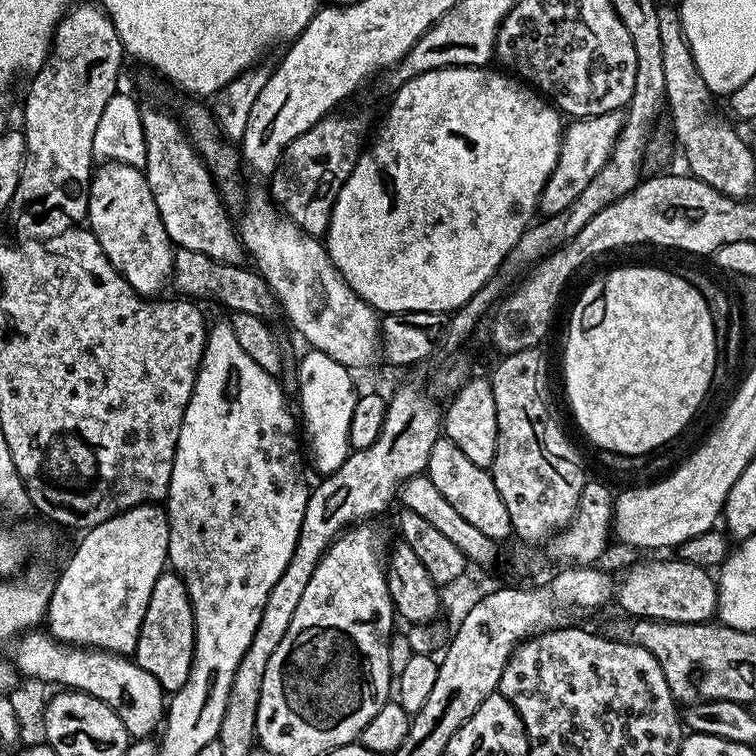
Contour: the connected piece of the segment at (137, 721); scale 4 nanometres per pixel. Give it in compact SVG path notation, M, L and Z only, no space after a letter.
M29 630L23 633L15 641L14 647L16 647L14 663L21 677L40 679L47 686L60 684L56 686L85 692L98 698L98 702L106 702L106 706L110 706L110 710L114 710L114 714L122 718L122 726L126 726L129 737L148 738L153 735L152 731L155 733L161 727L166 716L166 693L161 688L158 678L154 678L154 674L146 674L146 670L142 670L142 666L135 664L127 655L119 652L101 652L98 648L65 646L44 630Z

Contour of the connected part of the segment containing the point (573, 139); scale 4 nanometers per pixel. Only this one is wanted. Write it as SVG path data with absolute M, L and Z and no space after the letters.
M623 111L607 112L597 116L582 116L567 121L560 138L560 157L554 170L548 175L544 189L540 191L539 211L544 214L565 212L572 203L590 186L590 182L610 158L612 148L624 125Z

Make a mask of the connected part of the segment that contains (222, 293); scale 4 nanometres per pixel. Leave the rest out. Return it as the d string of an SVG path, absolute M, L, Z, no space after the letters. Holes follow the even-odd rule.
M176 248L172 258L171 283L181 297L216 296L217 300L228 307L229 313L241 312L255 316L271 317L272 308L277 307L276 297L272 295L270 286L259 272L248 266L235 264L219 264L206 254L198 254L194 250ZM249 268L249 269L248 269Z

